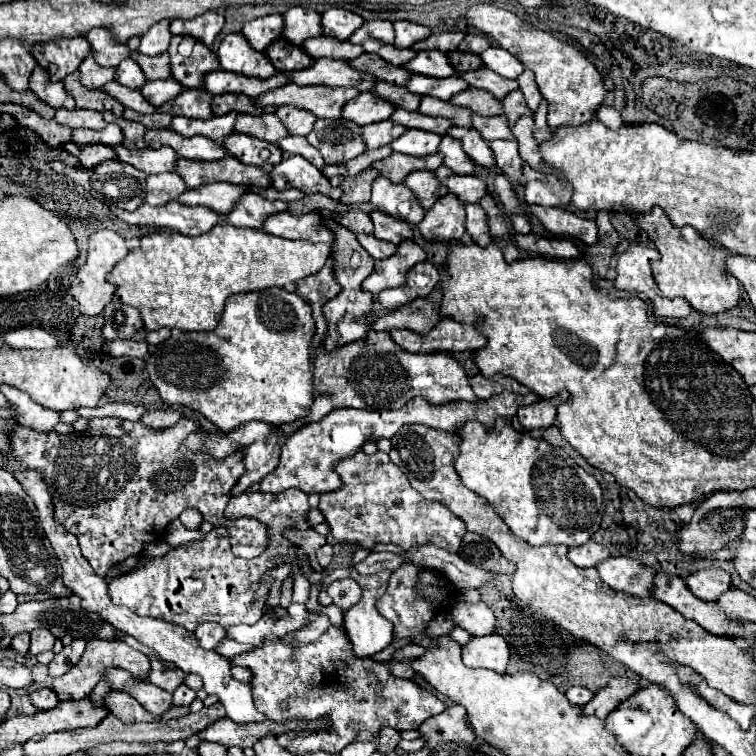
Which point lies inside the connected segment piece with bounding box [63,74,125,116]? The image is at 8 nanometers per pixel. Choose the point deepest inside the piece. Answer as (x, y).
(98, 100)

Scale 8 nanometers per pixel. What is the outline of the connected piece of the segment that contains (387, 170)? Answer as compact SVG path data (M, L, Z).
M393 152L389 158L375 162L373 168L377 168L381 176L389 178L393 184L401 184L407 178L407 174L411 174L413 170L437 170L441 164L443 160L439 152L423 156L423 158L413 158L407 154Z

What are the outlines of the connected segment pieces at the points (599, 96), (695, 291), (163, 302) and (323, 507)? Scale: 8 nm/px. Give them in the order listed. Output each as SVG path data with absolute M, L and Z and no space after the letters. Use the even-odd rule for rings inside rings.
M493 4L474 5L468 10L466 16L469 25L493 39L496 45L509 50L513 56L517 56L525 64L525 68L533 70L539 90L543 98L549 102L547 122L552 129L563 124L578 126L591 122L595 118L597 108L605 100L603 78L597 72L597 68L579 50L557 40L549 32L537 30L529 22L517 18L513 12Z
M653 208L647 214L633 214L637 226L647 232L647 236L657 246L661 258L653 264L653 276L663 296L675 298L683 296L697 312L701 314L719 314L733 308L739 300L739 282L727 272L727 256L725 248L713 248L709 240L705 240L691 226L675 228L671 220L665 216L661 208Z
M217 224L211 232L201 236L185 236L179 232L151 232L139 238L139 246L131 250L125 260L113 266L109 282L117 286L117 296L123 304L135 306L147 330L179 328L179 330L213 330L223 314L223 304L231 294L263 290L271 286L287 286L311 274L317 274L327 262L331 248L327 244L311 244L305 240L277 238L261 230L235 228L231 224Z
M357 452L351 458L335 464L343 486L335 494L321 494L319 510L325 516L331 534L347 548L373 550L377 544L397 544L401 548L413 548L421 544L433 544L449 552L457 552L467 532L461 522L443 504L423 500L417 490L409 486L407 476L389 460L385 452L373 456Z

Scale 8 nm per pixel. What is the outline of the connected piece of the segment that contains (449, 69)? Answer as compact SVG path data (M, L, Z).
M441 50L419 52L411 62L405 64L405 68L413 74L423 74L433 78L447 78L455 74L455 68L449 64L447 54L443 54Z

